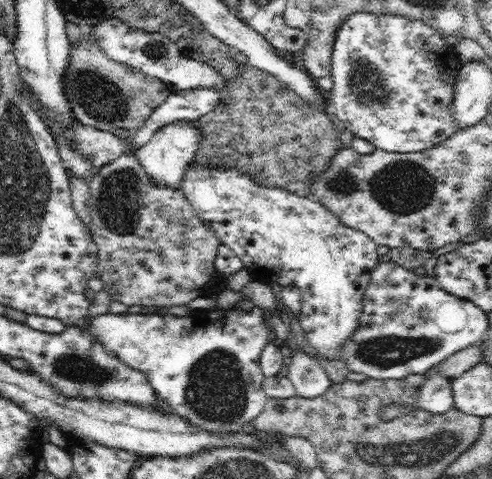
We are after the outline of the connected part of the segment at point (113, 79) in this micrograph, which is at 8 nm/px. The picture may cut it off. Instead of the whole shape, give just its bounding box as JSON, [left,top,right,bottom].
[64,31,172,132]

